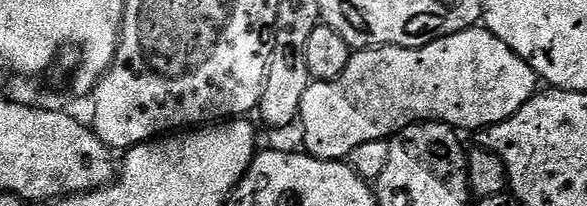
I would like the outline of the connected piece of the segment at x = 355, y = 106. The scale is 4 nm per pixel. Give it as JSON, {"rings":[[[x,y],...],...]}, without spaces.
{"rings":[[[471,28],[464,32],[456,32],[452,36],[441,38],[432,44],[421,46],[415,50],[402,46],[379,46],[351,53],[348,68],[344,68],[344,72],[339,78],[331,82],[311,81],[308,92],[304,92],[304,100],[300,100],[298,122],[300,127],[302,126],[302,142],[306,145],[303,146],[305,153],[311,154],[313,158],[319,158],[321,162],[337,162],[349,159],[352,148],[356,148],[360,144],[368,144],[368,140],[389,140],[404,128],[414,126],[418,122],[442,122],[445,126],[452,126],[459,132],[484,130],[492,124],[500,124],[504,120],[508,120],[517,110],[524,108],[524,104],[528,104],[528,100],[539,93],[539,90],[540,79],[534,73],[534,69],[520,56],[516,56],[516,52],[512,52],[512,48],[508,48],[508,44],[504,44],[504,40],[497,38],[488,29]]]}

